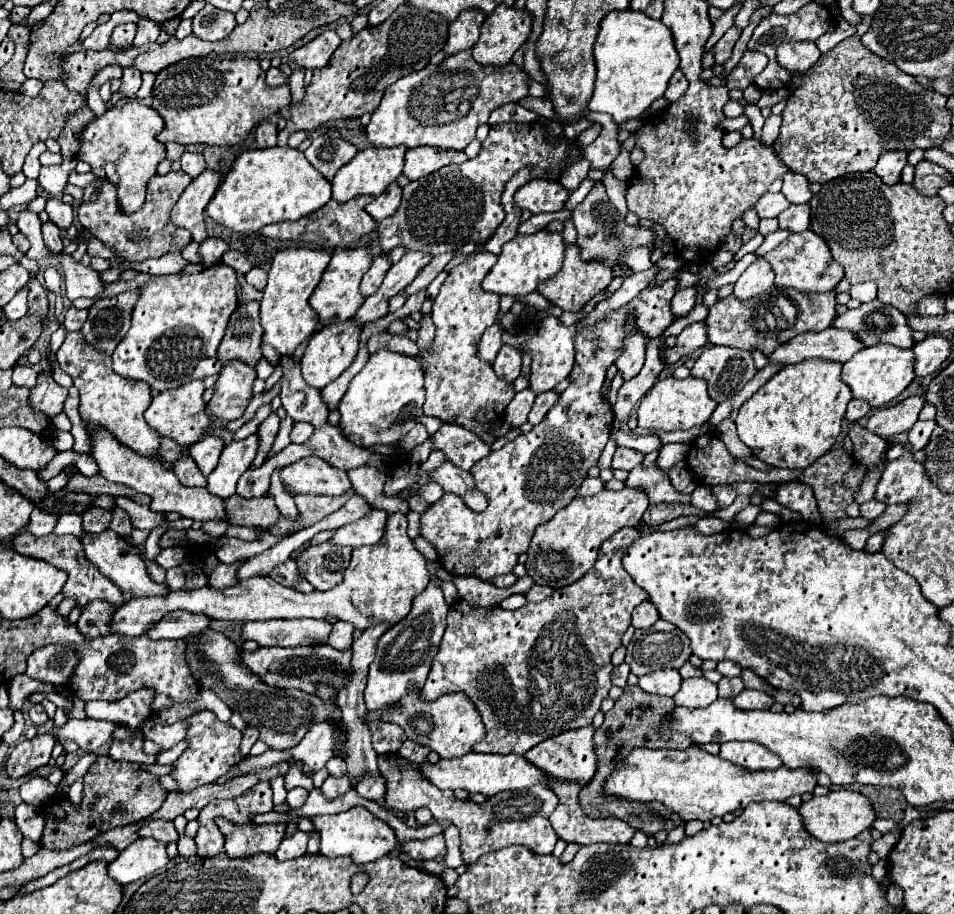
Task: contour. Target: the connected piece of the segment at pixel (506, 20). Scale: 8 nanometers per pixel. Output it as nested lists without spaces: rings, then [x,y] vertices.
[[[499,4],[481,26],[481,36],[473,46],[473,58],[481,64],[503,66],[525,44],[531,34],[533,18],[527,10]]]

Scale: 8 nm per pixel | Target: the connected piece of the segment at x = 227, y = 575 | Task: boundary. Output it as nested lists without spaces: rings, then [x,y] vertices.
[[[235,562],[235,564],[217,564],[217,568],[213,570],[213,574],[209,576],[209,586],[213,588],[229,588],[229,586],[235,586],[237,584],[237,578],[235,578],[235,572],[237,568],[241,566],[243,562]]]

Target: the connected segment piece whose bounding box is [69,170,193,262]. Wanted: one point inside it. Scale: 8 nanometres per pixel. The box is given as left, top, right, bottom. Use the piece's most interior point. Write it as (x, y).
(148, 233)

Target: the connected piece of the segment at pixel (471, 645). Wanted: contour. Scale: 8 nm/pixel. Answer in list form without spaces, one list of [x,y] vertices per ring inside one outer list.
[[[625,528],[613,534],[601,550],[599,558],[581,580],[555,590],[549,598],[537,604],[525,604],[519,610],[503,610],[499,606],[477,608],[467,602],[455,602],[447,614],[447,630],[439,644],[439,652],[431,664],[431,672],[423,686],[423,698],[435,700],[445,692],[465,692],[477,706],[485,724],[485,740],[477,742],[473,752],[487,754],[525,754],[539,742],[557,736],[565,730],[589,726],[601,710],[601,700],[611,688],[611,654],[621,646],[621,636],[629,628],[631,610],[647,600],[647,594],[625,574],[621,554],[625,546],[639,538],[635,528]]]

